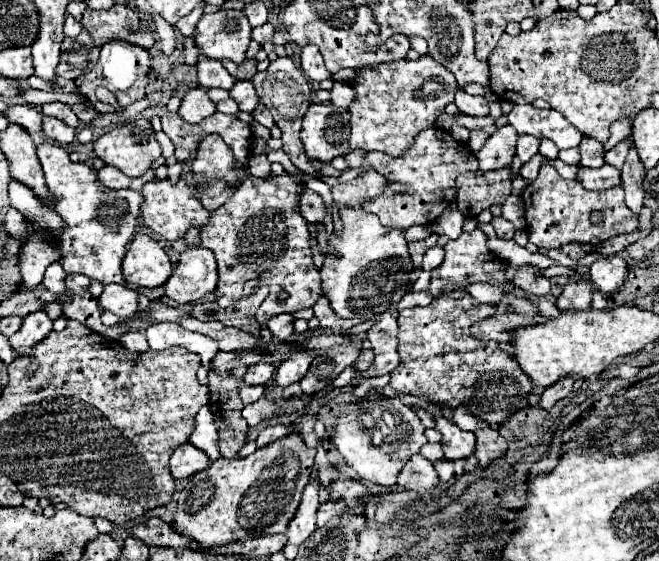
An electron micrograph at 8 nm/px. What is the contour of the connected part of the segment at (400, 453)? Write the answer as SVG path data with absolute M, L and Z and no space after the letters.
M385 397L379 401L361 399L357 403L341 407L333 437L333 445L345 457L347 465L353 467L363 481L379 483L383 487L397 485L397 475L425 443L425 425L417 417L417 413L411 407L403 405L397 397Z

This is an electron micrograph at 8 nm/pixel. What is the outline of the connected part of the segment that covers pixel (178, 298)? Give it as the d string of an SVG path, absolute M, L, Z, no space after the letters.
M191 247L181 253L179 265L165 283L165 295L179 305L195 303L217 287L217 263L205 247Z

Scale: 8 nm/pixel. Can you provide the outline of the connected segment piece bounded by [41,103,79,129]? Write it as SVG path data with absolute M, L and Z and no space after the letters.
M49 103L49 105L43 105L41 111L43 111L43 115L51 115L51 117L61 119L61 121L67 123L69 127L75 127L75 129L79 127L77 115L75 115L75 113L71 111L71 107L65 105L65 103Z

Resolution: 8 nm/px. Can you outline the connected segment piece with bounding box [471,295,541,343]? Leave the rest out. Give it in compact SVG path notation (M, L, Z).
M505 295L497 303L497 315L483 319L471 327L471 335L479 341L499 341L509 343L511 333L519 327L529 327L539 323L539 305L527 299L519 299L515 295Z

